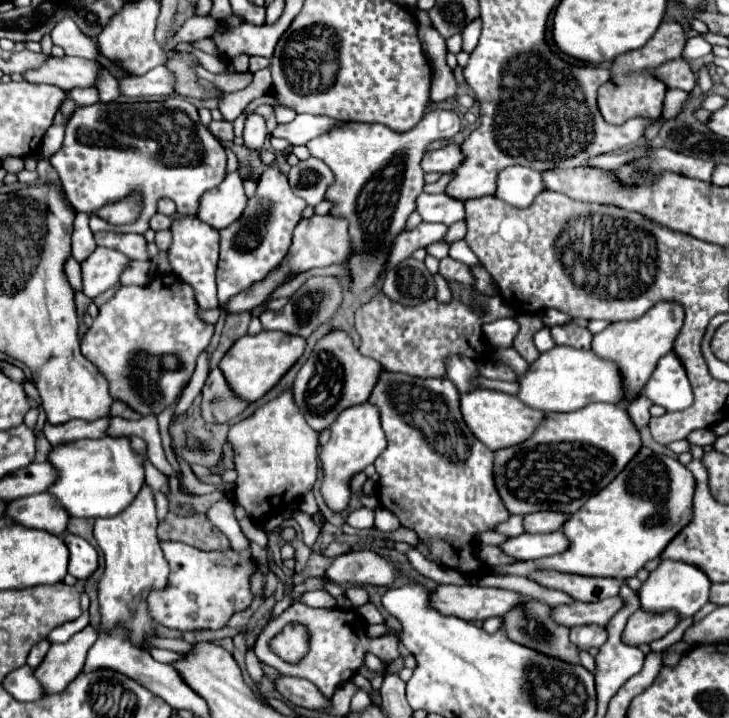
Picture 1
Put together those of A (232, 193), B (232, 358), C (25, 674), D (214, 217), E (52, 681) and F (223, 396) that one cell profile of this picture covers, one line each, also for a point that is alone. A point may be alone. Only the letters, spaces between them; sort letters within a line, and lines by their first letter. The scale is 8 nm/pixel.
A D
B
C
E
F

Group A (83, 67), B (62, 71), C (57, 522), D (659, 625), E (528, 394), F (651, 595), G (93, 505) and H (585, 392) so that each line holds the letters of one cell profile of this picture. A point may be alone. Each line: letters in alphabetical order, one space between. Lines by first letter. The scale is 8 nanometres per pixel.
A B
C
D
E H
F
G

